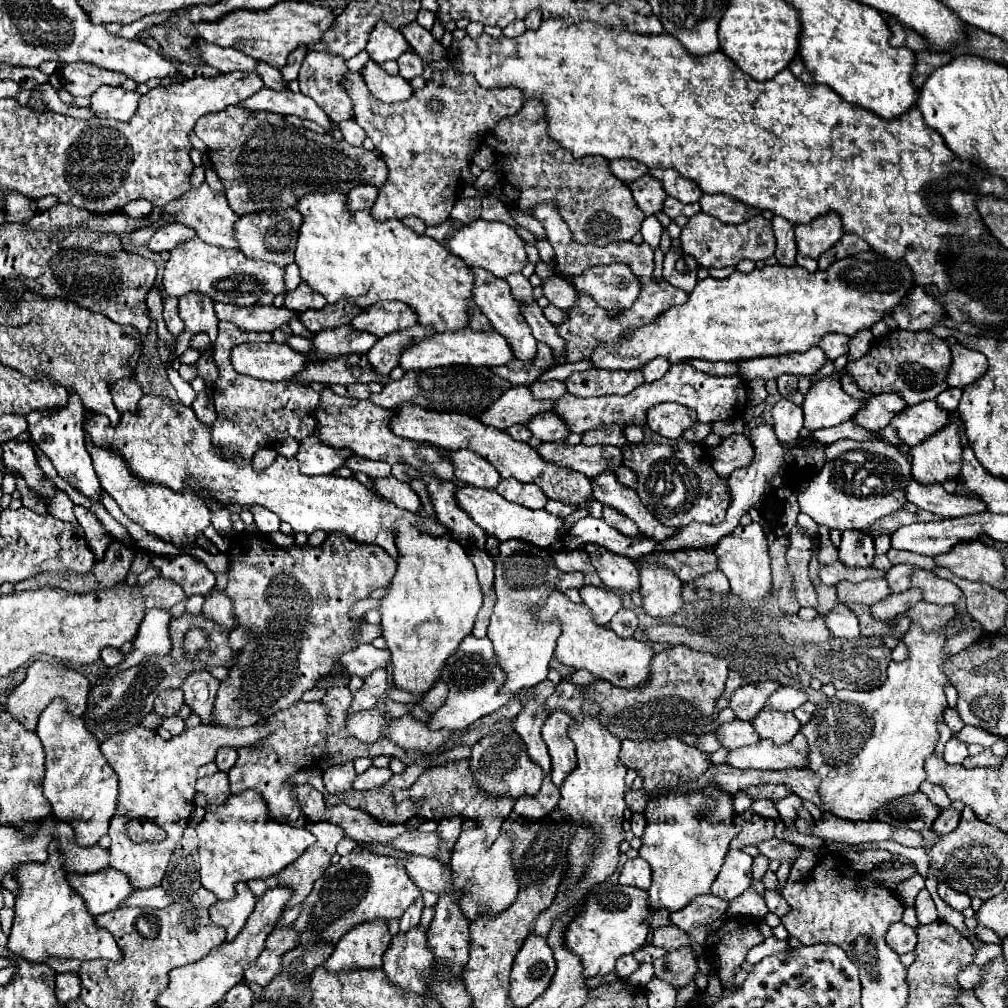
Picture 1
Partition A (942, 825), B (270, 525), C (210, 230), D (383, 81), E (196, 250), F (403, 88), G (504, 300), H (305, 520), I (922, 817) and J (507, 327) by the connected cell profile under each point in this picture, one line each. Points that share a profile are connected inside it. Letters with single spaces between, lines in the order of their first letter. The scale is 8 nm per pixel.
A
B
C
D F
E
G J
H
I

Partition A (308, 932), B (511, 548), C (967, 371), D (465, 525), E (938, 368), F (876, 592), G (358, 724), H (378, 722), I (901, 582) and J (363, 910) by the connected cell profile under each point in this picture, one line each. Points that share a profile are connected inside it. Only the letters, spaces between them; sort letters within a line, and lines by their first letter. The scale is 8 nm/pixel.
A J
B
C
D
E
F
G H
I

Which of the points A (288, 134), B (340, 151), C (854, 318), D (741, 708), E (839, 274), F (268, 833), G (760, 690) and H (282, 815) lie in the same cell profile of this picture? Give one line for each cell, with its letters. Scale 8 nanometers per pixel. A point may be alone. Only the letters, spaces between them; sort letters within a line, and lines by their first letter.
A B
C E
D G
F
H

